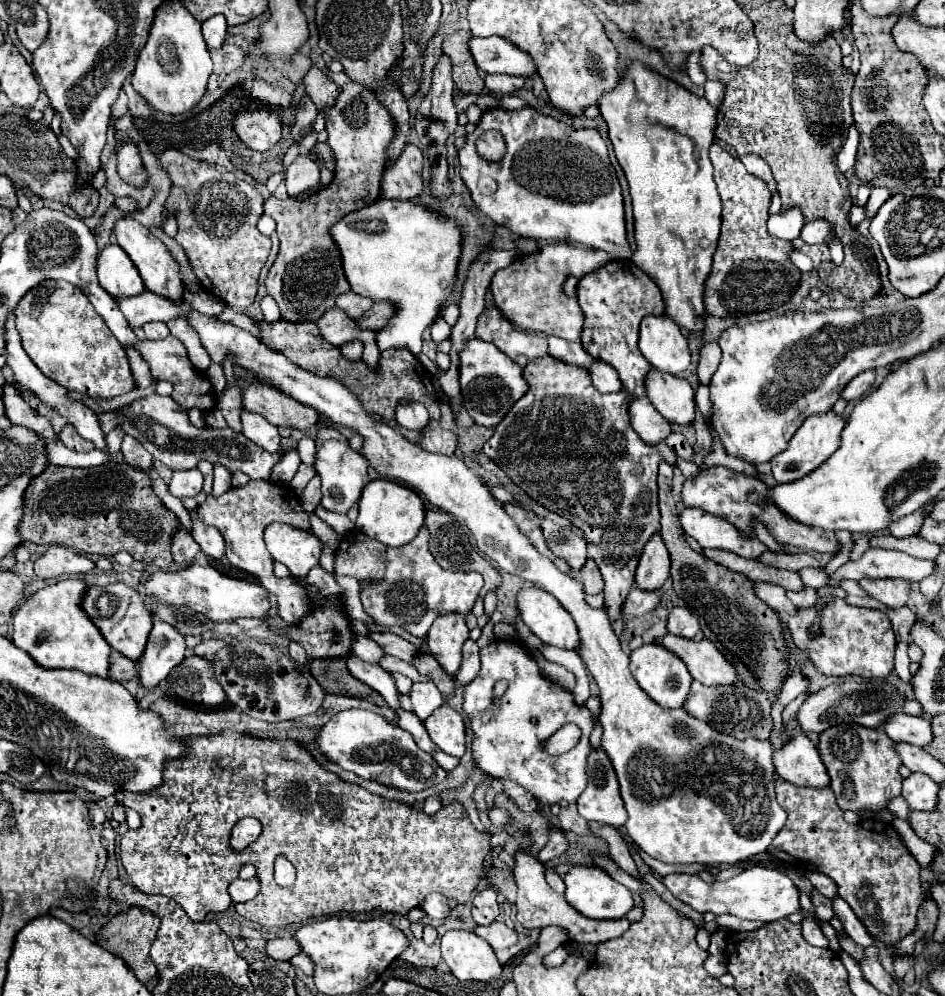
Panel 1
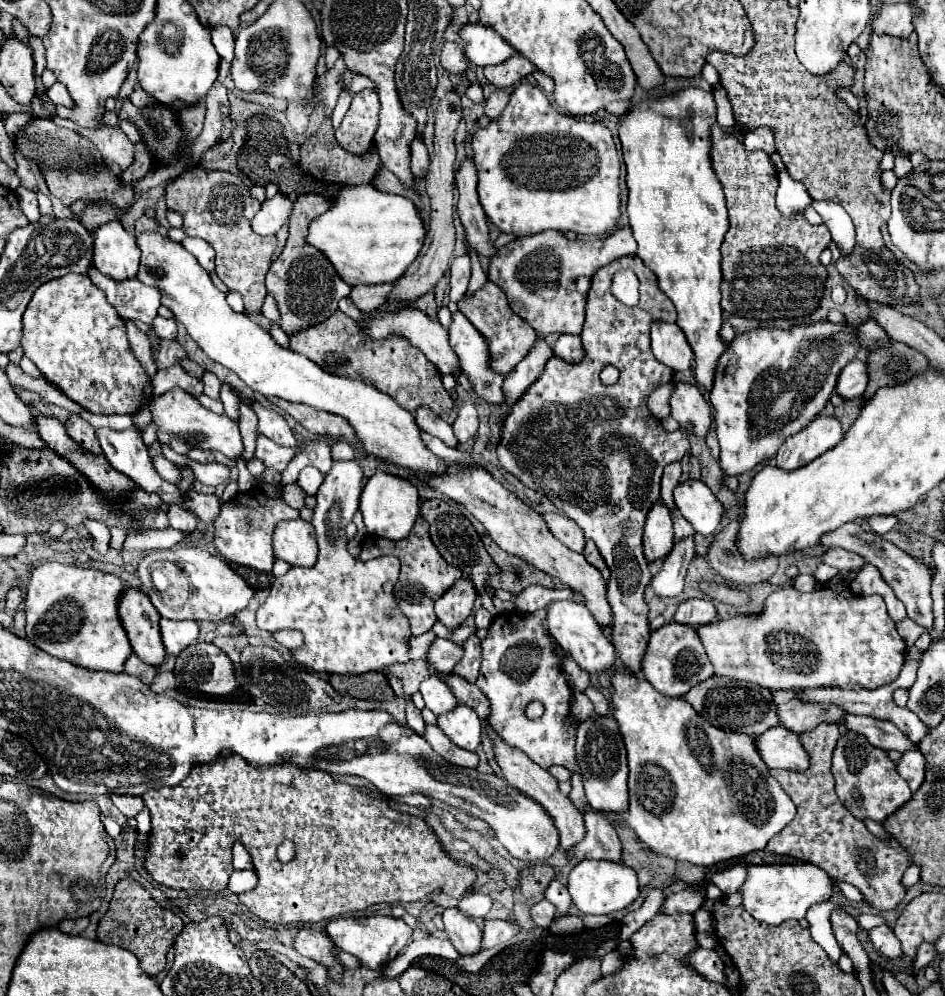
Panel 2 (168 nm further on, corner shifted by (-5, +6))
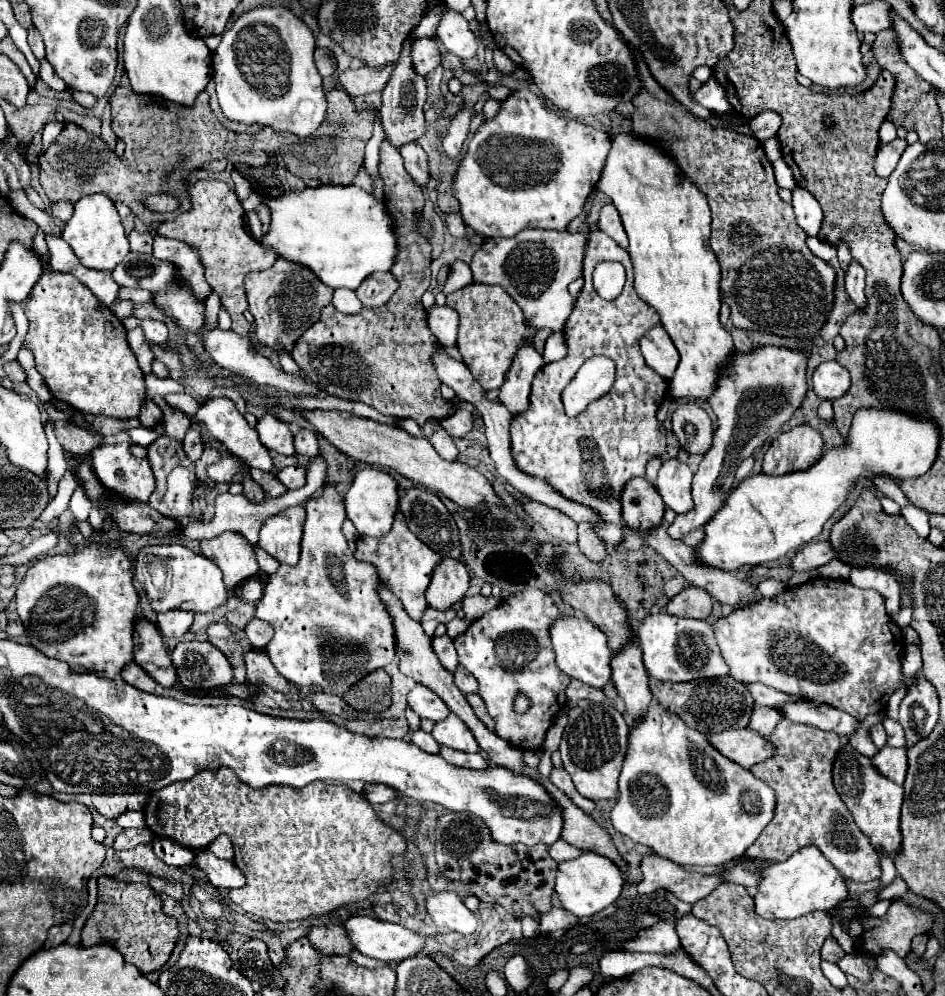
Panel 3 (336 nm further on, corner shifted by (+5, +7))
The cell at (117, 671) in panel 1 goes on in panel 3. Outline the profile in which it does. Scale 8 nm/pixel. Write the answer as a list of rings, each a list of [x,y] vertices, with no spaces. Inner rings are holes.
[[[129,662],[129,664],[121,670],[121,678],[123,678],[125,682],[129,682],[131,686],[143,690],[143,692],[153,692],[155,686],[157,686],[157,682],[155,682],[141,666],[137,666],[135,662]]]

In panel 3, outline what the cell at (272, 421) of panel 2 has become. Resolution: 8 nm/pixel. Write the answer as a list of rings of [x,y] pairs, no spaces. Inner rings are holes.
[[[265,412],[259,418],[257,432],[259,432],[261,442],[269,450],[275,450],[275,452],[285,454],[285,456],[293,456],[295,454],[295,450],[293,450],[293,434],[289,432],[287,424],[281,422],[279,418],[275,418],[271,412]]]

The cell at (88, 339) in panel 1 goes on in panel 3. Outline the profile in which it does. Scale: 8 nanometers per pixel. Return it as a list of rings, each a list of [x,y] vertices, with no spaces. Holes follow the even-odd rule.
[[[49,270],[33,286],[29,300],[25,302],[25,316],[29,320],[29,332],[21,346],[33,352],[37,372],[43,376],[47,388],[57,400],[67,402],[85,414],[103,414],[111,418],[139,416],[141,404],[145,402],[145,384],[143,372],[127,344],[127,330],[115,314],[105,308],[93,292],[89,292],[89,288],[85,288],[75,276]]]

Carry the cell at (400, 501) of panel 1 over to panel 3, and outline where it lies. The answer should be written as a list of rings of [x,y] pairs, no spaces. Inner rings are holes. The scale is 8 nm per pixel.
[[[377,468],[359,470],[355,474],[351,488],[345,494],[345,508],[347,508],[347,518],[355,524],[361,536],[387,536],[391,532],[395,512],[399,510],[395,478],[389,472]]]

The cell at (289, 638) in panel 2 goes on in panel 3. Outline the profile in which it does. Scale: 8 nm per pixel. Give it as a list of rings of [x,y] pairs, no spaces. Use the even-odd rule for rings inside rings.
[[[253,618],[247,626],[245,626],[245,634],[249,638],[249,642],[253,644],[253,648],[265,648],[265,644],[273,638],[273,626],[267,622],[261,622],[257,618]]]

